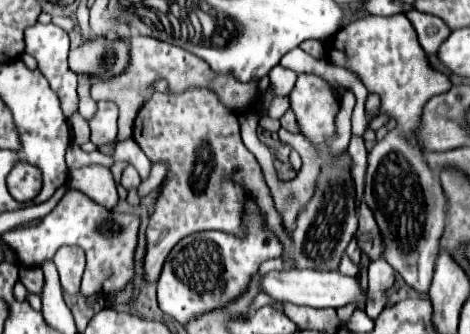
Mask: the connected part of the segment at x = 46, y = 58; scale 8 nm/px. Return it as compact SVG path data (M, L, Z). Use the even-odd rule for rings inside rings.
M37 22L35 26L25 30L25 52L31 54L39 62L41 74L49 80L51 88L59 94L65 116L71 116L77 110L77 76L67 68L67 52L69 52L69 36L63 28L51 24Z

